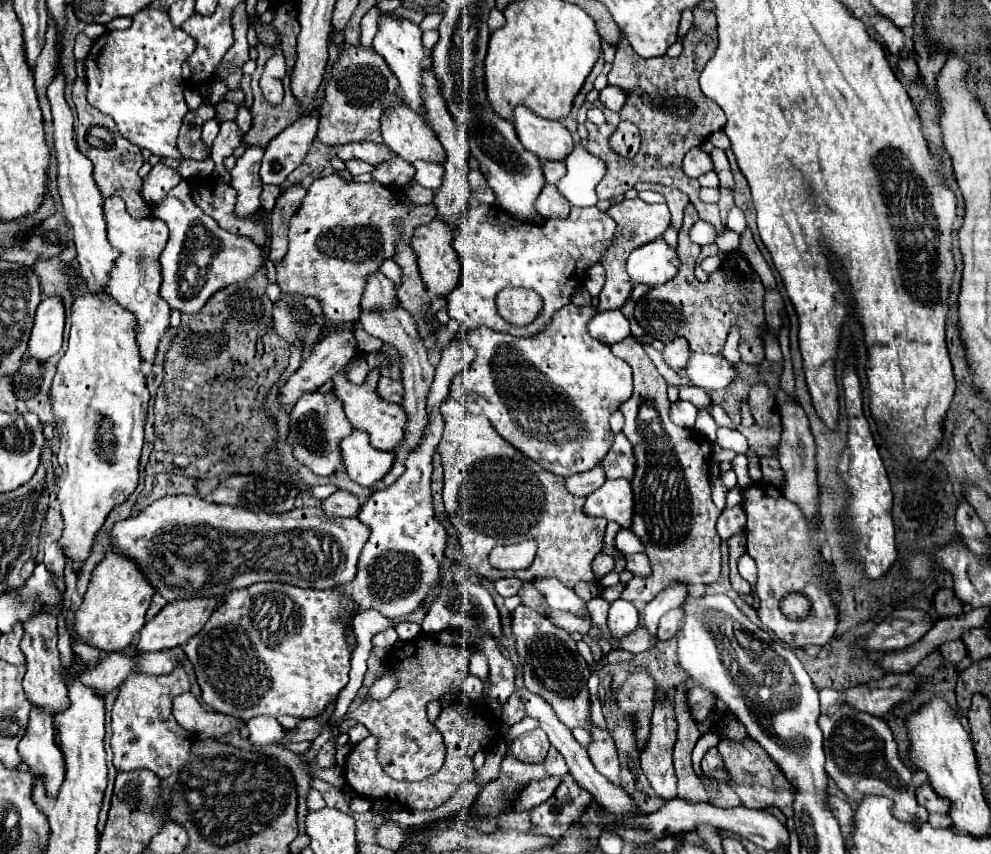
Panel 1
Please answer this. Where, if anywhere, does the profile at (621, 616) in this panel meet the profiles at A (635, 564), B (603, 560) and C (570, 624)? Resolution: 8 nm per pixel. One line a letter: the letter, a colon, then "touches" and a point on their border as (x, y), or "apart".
A: apart
B: apart
C: apart

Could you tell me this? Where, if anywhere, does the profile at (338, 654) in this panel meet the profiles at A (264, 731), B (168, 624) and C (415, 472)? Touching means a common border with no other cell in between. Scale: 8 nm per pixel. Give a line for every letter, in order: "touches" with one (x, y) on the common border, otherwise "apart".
A: touches (262, 714)
B: touches (205, 622)
C: touches (350, 597)

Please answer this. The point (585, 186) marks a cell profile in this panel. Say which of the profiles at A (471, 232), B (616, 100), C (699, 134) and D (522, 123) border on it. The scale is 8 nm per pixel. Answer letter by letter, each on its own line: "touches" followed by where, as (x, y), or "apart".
A: touches (584, 207)
B: apart
C: touches (604, 173)
D: touches (570, 153)

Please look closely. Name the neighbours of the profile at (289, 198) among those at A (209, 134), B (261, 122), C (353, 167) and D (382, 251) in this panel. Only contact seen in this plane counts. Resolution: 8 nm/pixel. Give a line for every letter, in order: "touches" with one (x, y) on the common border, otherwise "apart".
A: apart
B: apart
C: apart
D: touches (288, 228)

